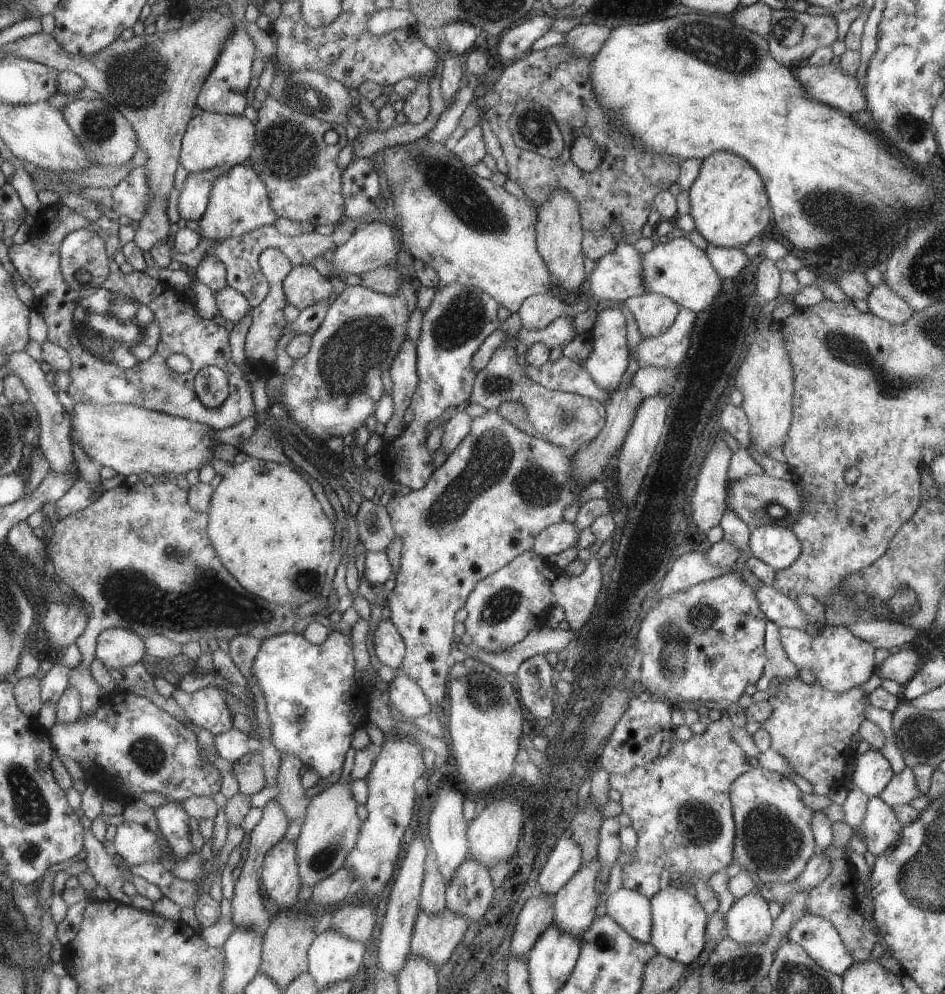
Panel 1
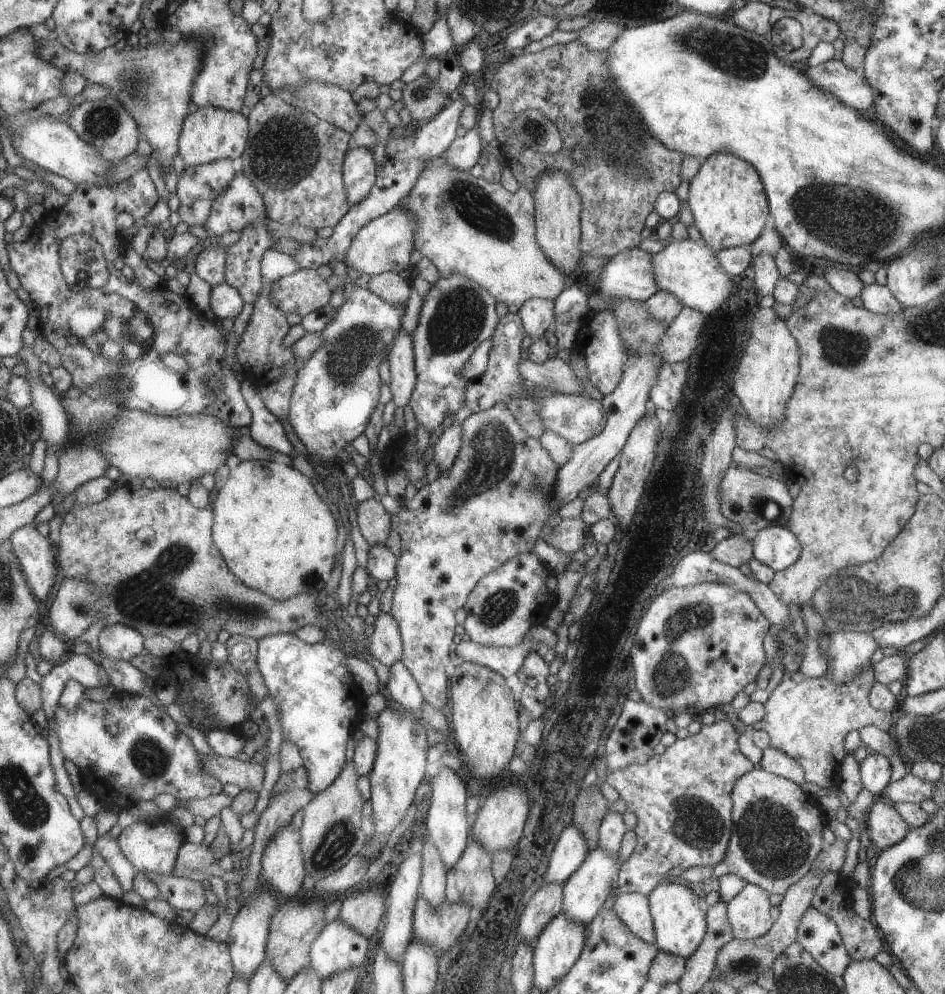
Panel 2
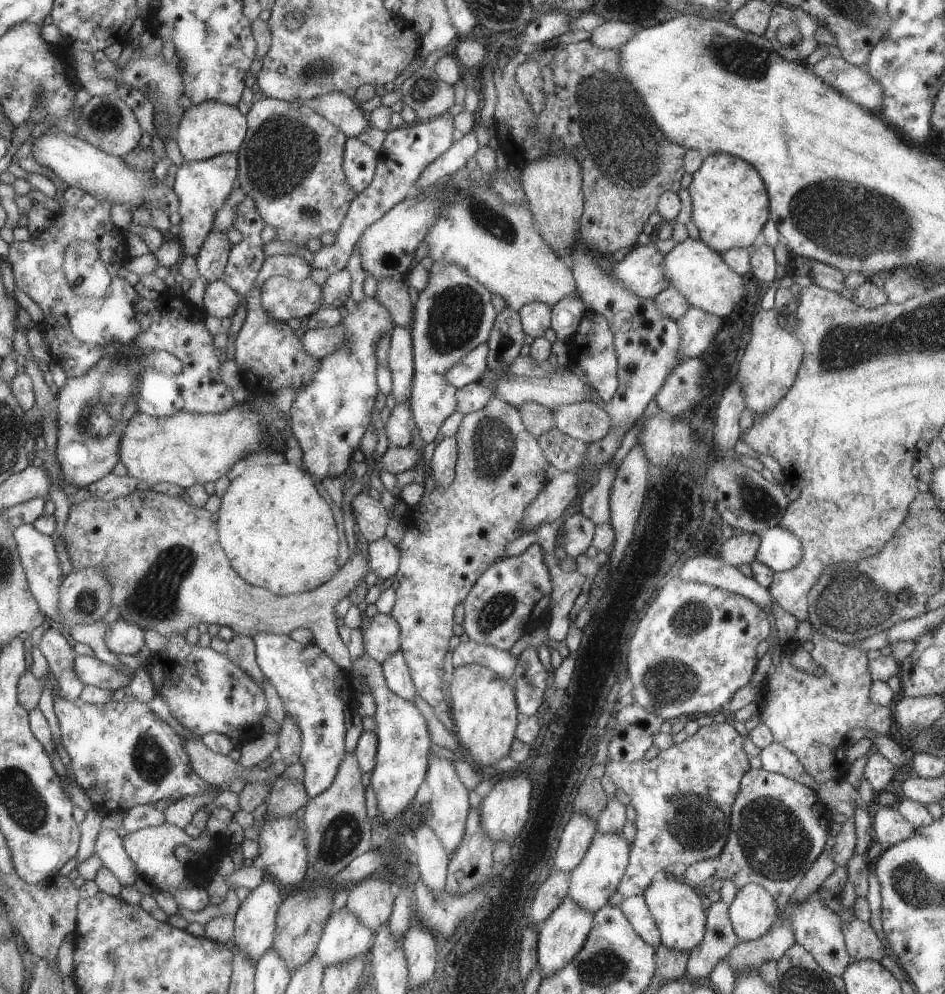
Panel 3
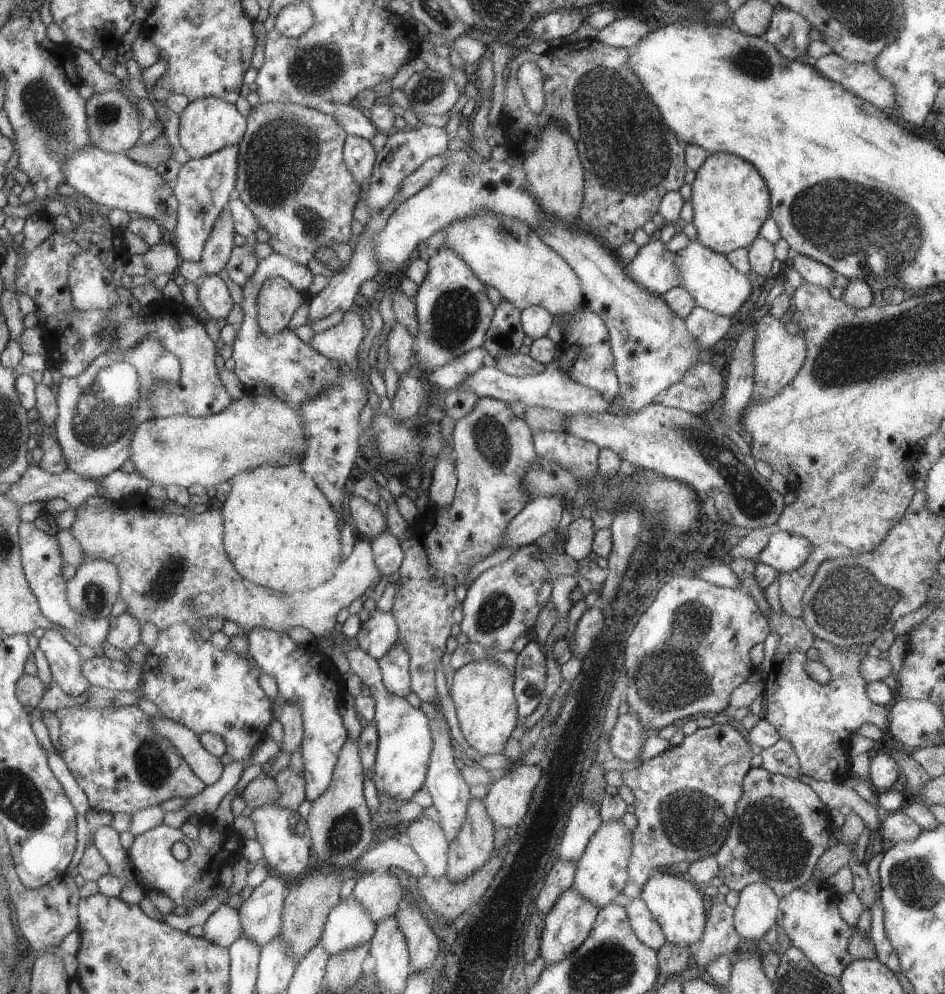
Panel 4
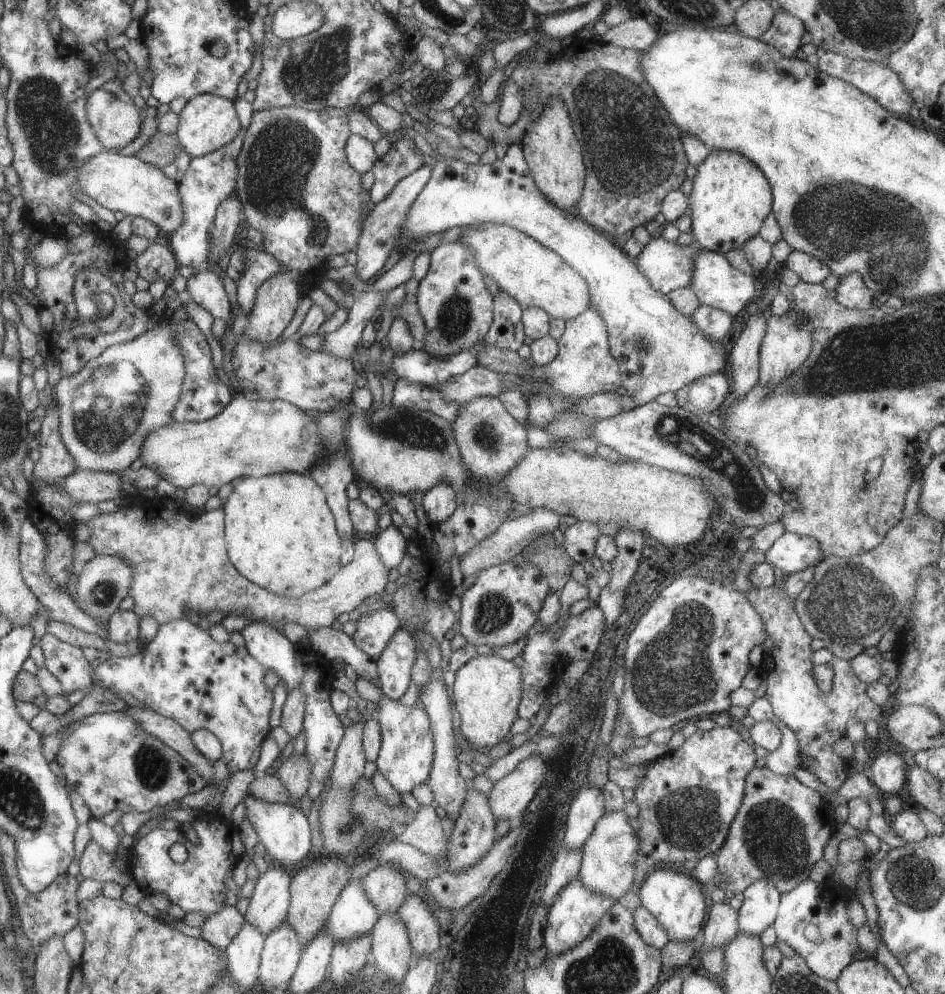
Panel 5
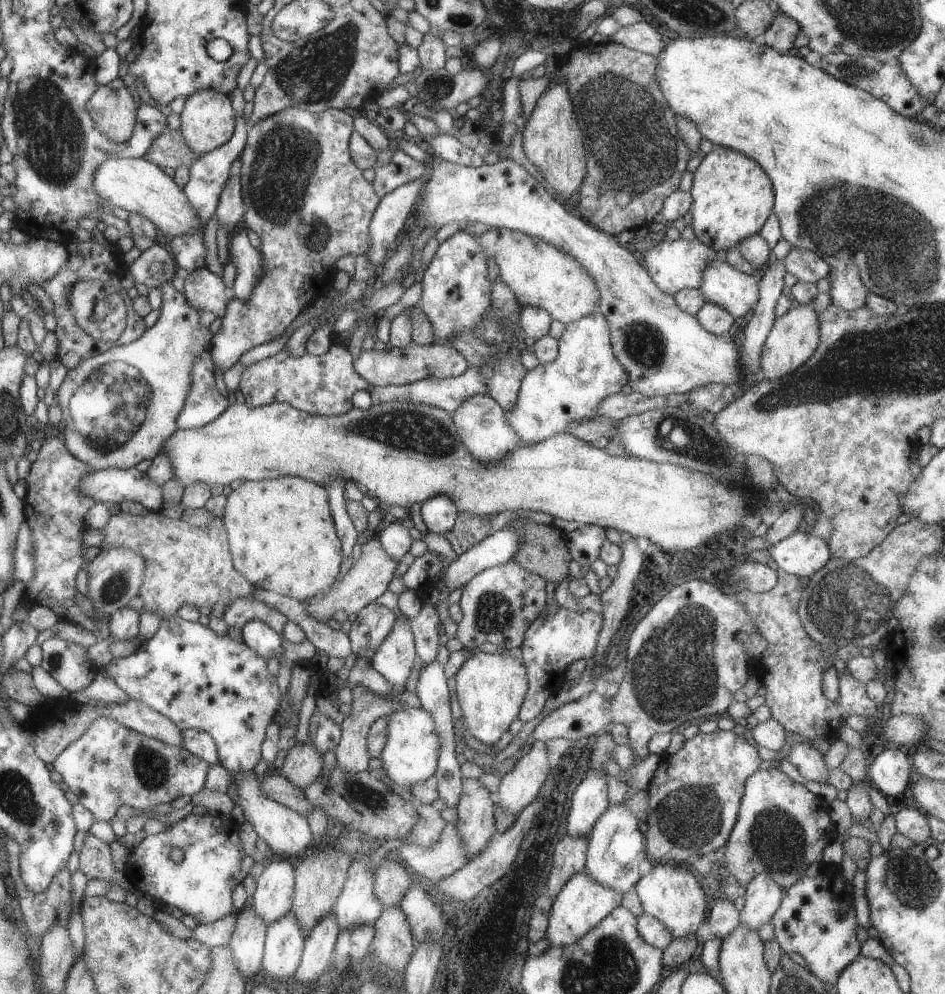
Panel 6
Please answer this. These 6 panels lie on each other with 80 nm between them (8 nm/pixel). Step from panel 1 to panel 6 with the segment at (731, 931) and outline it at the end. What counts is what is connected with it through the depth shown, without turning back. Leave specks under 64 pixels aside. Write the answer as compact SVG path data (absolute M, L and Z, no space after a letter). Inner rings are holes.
M757 873L746 883L745 888L740 922L757 931L762 924L769 922L772 914L777 910L783 888L765 873Z

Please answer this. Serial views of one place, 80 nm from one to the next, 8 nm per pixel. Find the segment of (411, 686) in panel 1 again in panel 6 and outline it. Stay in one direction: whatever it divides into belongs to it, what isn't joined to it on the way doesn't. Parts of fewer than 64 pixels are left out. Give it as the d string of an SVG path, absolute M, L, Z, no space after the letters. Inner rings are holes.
M405 615L396 616L383 642L370 659L370 666L389 682L392 691L388 697L405 690L405 680L411 674L417 656L414 636Z

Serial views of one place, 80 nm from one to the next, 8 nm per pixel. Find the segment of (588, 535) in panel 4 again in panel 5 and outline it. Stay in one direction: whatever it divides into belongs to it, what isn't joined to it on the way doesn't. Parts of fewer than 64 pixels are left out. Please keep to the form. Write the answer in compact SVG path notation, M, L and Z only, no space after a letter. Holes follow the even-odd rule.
M576 521L567 527L562 547L575 563L583 564L594 556L594 546L600 535L598 526L589 521Z

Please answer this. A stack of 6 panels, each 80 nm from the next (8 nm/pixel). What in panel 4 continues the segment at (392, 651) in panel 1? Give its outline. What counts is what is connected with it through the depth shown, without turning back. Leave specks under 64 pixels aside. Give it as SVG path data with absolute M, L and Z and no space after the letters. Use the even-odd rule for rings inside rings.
M376 609L367 620L361 621L361 628L354 638L363 652L377 660L398 640L396 620L390 611Z

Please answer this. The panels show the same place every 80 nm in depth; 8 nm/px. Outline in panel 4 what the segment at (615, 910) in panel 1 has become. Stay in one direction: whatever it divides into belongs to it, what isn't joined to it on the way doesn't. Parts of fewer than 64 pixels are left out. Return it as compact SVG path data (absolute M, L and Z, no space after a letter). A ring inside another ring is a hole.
M640 898L631 899L624 909L635 936L645 946L657 951L666 943L661 927Z

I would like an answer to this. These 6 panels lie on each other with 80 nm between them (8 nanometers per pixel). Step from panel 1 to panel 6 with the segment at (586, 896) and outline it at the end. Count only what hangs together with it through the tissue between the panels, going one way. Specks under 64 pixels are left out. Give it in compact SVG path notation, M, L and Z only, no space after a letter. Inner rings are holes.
M609 803L593 823L588 836L584 869L594 881L623 894L640 879L639 862L646 858L644 834L637 827L637 818L621 803Z

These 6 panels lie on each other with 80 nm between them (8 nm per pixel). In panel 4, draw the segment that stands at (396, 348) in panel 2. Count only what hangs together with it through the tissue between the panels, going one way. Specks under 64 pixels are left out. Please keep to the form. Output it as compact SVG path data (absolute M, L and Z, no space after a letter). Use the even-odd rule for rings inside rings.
M395 323L386 334L388 359L397 374L407 374L408 360L413 354L411 352L411 342L413 335L401 324Z

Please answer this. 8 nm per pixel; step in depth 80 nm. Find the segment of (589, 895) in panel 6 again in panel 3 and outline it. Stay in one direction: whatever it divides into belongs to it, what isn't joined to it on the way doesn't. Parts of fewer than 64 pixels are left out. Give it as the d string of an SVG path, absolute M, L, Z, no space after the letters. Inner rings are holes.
M565 895L555 910L542 923L536 924L538 934L536 964L541 968L542 977L549 976L565 966L565 963L569 962L578 950L581 950L593 926L592 918L593 915L589 911L581 908L572 898Z

